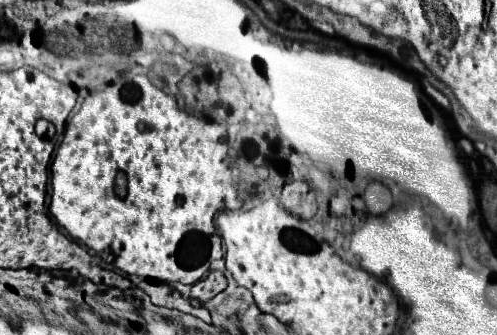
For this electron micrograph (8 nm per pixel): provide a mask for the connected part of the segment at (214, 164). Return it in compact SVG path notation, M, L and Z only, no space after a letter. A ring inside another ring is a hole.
M125 74L115 84L109 84L105 90L89 94L85 98L85 102L81 104L81 110L69 120L65 138L57 150L57 156L53 158L51 184L53 184L53 196L51 196L49 212L57 220L59 226L63 226L75 240L81 240L105 264L111 264L129 276L141 276L141 278L163 280L163 282L195 284L197 280L201 280L209 272L209 264L223 256L221 236L217 234L217 228L215 228L215 214L223 208L239 210L243 206L243 200L237 194L237 186L235 186L235 180L233 180L233 174L231 174L231 168L227 162L227 130L225 130L225 126L221 126L217 122L207 122L205 118L199 118L199 116L187 112L185 108L181 108L177 104L175 96L169 96L163 90L155 88L147 76L135 76L135 74ZM117 172L123 172L127 176L127 184L129 184L127 198L123 198L123 200L115 196Z

